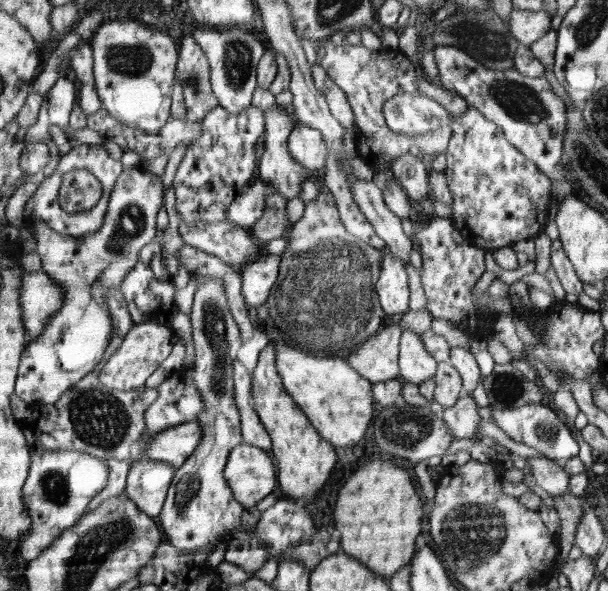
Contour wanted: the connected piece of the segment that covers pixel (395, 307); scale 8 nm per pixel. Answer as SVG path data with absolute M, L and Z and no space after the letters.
M394 254L384 256L383 272L376 281L376 290L383 303L384 312L406 314L410 308L410 292L408 292L408 276L405 266Z

